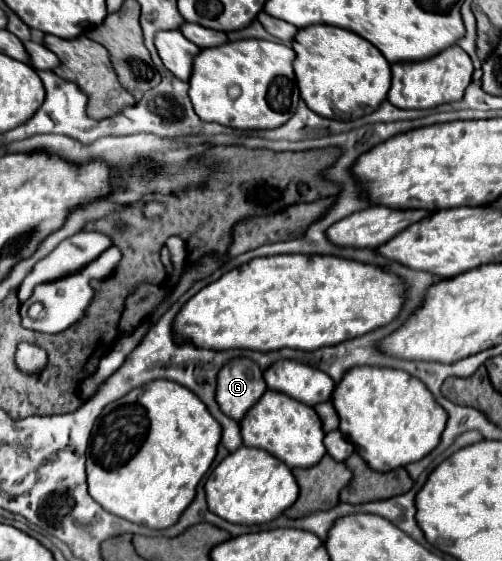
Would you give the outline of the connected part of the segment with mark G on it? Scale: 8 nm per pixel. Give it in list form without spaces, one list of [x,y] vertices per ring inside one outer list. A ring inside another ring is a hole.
[[[235,358],[231,364],[225,364],[219,370],[217,376],[217,404],[221,408],[221,412],[237,422],[241,422],[249,410],[249,406],[255,406],[255,402],[265,394],[267,386],[263,380],[263,372],[259,370],[259,366],[247,358]]]

